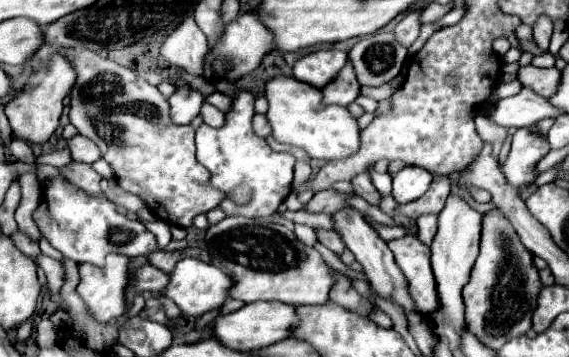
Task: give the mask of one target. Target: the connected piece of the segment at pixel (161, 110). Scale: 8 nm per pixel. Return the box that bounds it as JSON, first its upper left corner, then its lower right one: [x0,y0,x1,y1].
[29,43,225,227]

